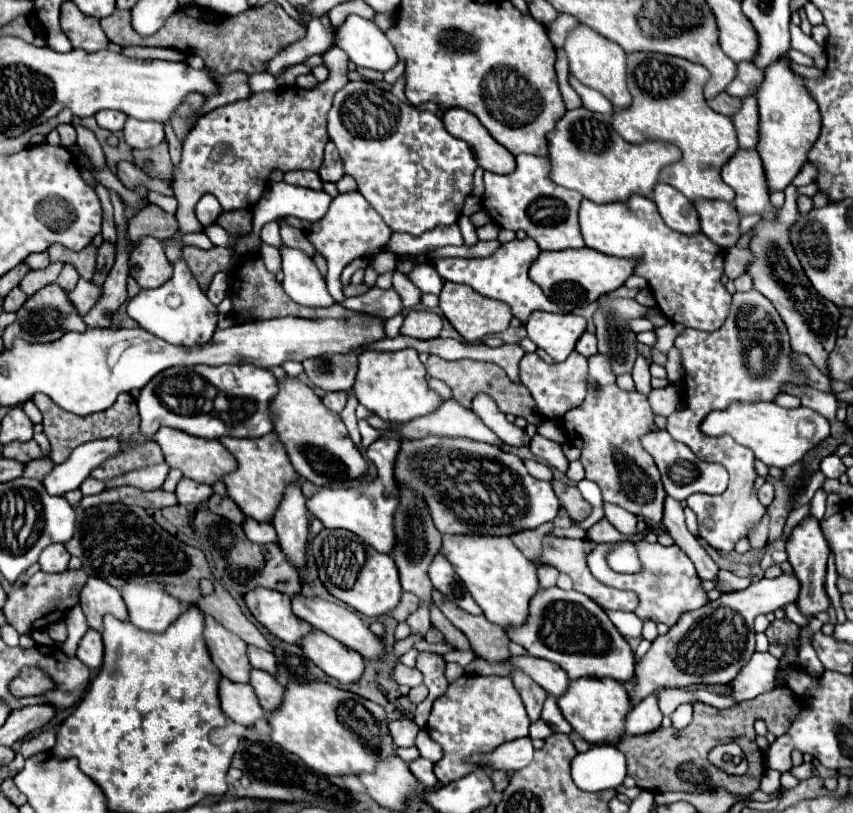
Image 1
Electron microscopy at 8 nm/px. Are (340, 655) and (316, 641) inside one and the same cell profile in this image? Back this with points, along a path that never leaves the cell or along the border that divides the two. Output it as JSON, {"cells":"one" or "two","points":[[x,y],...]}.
{"cells":"one","points":[[329,646]]}

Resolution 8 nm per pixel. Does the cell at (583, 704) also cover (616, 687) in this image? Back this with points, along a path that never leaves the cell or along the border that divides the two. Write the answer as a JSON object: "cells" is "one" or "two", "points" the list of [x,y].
{"cells":"one","points":[[598,687]]}

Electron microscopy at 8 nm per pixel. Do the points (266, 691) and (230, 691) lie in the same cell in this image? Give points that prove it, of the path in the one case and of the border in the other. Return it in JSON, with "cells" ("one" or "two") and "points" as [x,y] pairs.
{"cells":"two","points":[[249,683],[252,686],[252,689],[255,691],[259,704],[261,705],[261,708],[263,708],[263,710],[266,712],[267,716]]}

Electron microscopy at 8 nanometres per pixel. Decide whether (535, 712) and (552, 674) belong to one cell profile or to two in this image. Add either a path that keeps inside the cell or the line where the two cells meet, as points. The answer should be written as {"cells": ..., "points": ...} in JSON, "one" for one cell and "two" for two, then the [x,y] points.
{"cells":"two","points":[[511,677],[514,671],[519,669],[535,680],[550,695]]}

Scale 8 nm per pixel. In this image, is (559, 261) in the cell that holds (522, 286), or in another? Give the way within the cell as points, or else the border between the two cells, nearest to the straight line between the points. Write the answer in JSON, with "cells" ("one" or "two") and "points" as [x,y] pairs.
{"cells":"two","points":[[542,251],[529,270],[529,278],[535,284],[538,284],[557,306],[562,307],[568,313]]}

